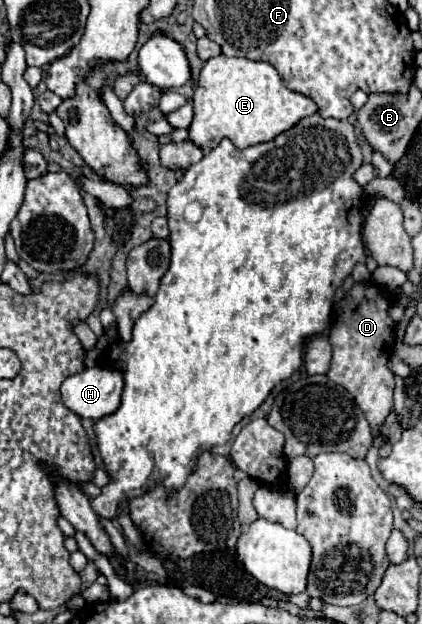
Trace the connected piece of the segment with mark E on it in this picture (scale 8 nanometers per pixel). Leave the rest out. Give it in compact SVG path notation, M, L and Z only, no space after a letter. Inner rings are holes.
M224 54L204 64L192 104L194 120L190 124L190 140L204 152L218 146L222 138L228 138L238 150L274 140L302 118L318 112L312 98L284 86L272 64L248 58L228 58Z

